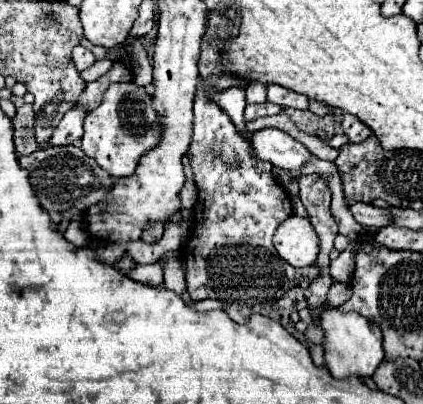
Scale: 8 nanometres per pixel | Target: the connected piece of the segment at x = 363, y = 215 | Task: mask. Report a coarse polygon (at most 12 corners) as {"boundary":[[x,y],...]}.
{"boundary":[[363,202],[347,204],[361,226],[383,228],[389,216],[383,208]]}

